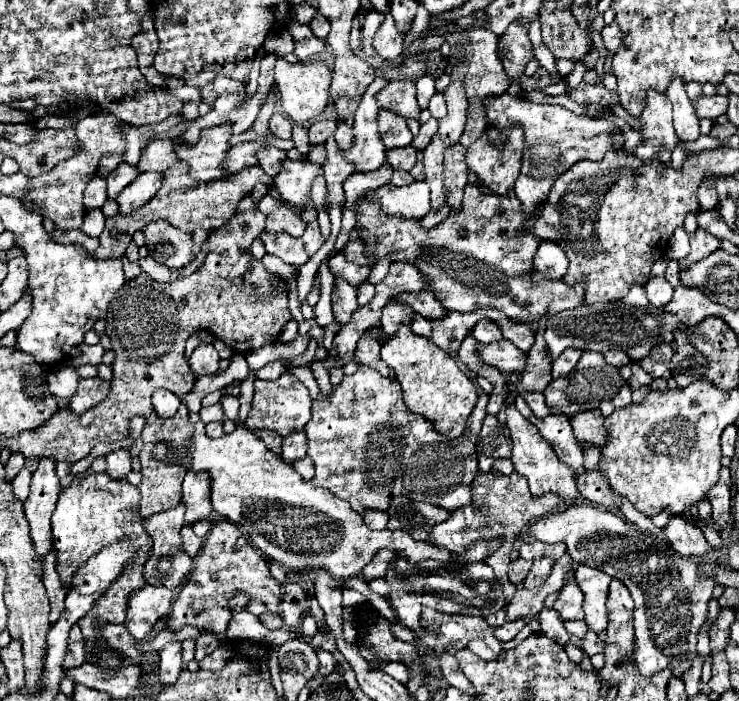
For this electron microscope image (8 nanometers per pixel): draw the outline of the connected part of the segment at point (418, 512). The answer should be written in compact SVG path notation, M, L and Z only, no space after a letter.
M407 496L393 498L387 514L389 530L407 530L407 534L411 534L415 540L425 540L431 532L431 526L447 520L449 516L449 512L439 506L417 502Z

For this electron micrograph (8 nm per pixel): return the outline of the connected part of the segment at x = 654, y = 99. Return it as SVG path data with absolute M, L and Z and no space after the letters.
M647 90L647 102L643 108L643 114L637 118L641 122L639 134L643 136L643 142L631 150L625 150L625 146L611 146L613 152L629 152L631 156L639 160L655 160L659 158L661 148L673 150L679 142L673 120L671 120L671 102L665 94L659 94L657 90Z

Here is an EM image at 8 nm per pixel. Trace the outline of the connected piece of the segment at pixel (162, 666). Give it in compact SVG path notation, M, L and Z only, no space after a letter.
M169 642L159 652L159 680L161 684L173 684L183 670L181 642Z

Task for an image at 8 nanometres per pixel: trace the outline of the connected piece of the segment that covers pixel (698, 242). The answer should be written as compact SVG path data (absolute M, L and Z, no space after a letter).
M699 228L695 234L691 234L691 252L689 252L689 256L685 256L685 258L679 260L681 272L687 270L687 266L691 262L699 262L699 260L707 258L717 248L719 248L719 240L715 236L711 236L709 232L705 232L705 230Z

